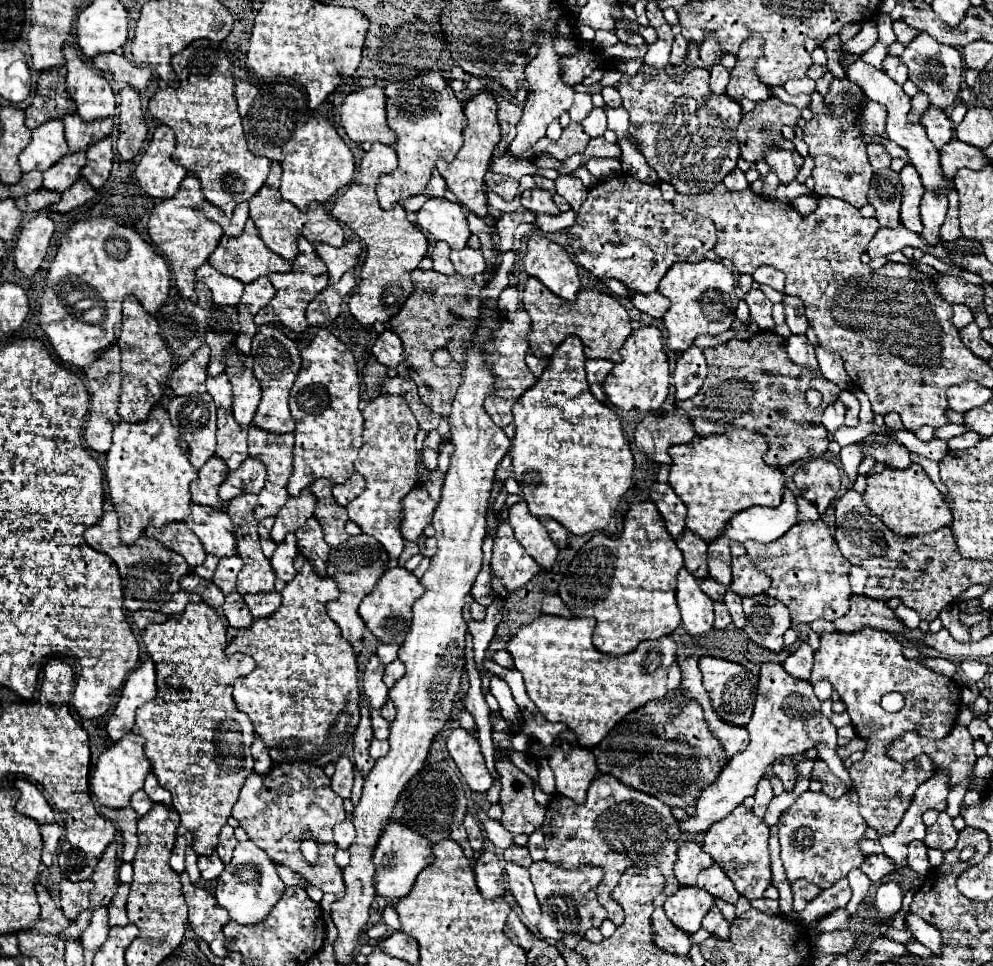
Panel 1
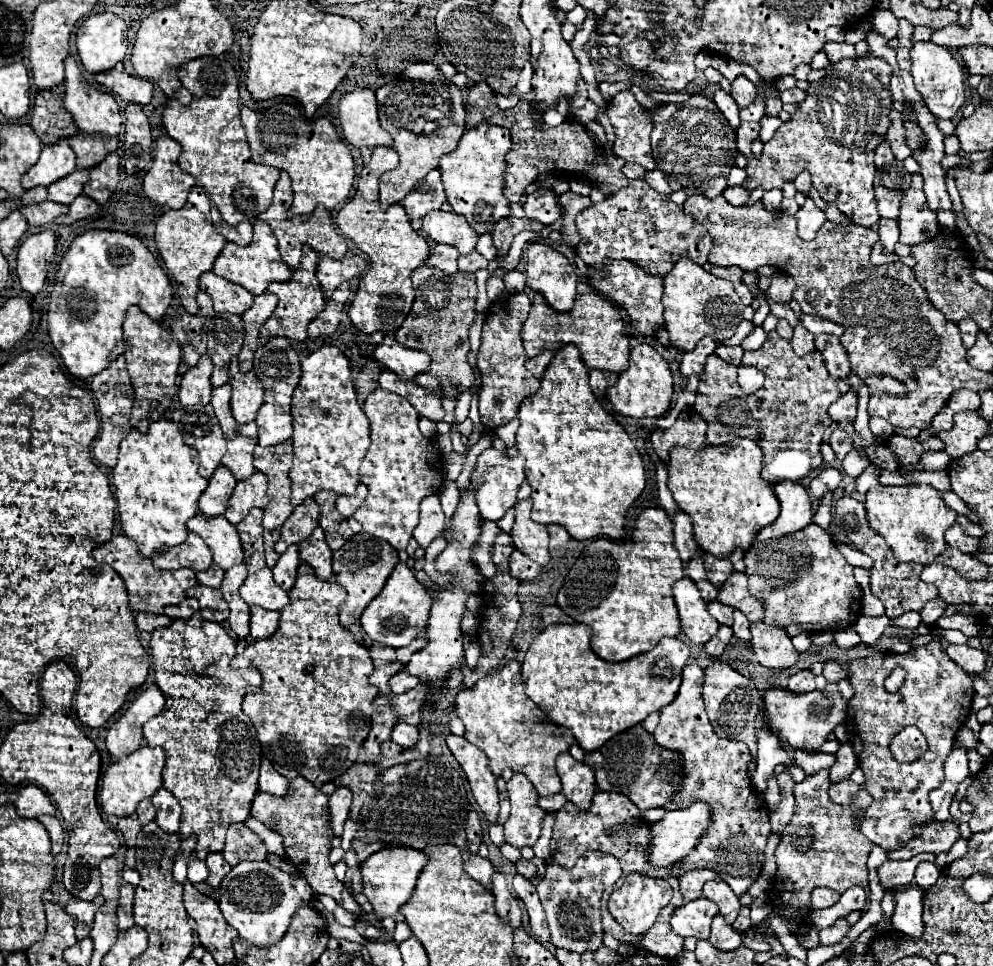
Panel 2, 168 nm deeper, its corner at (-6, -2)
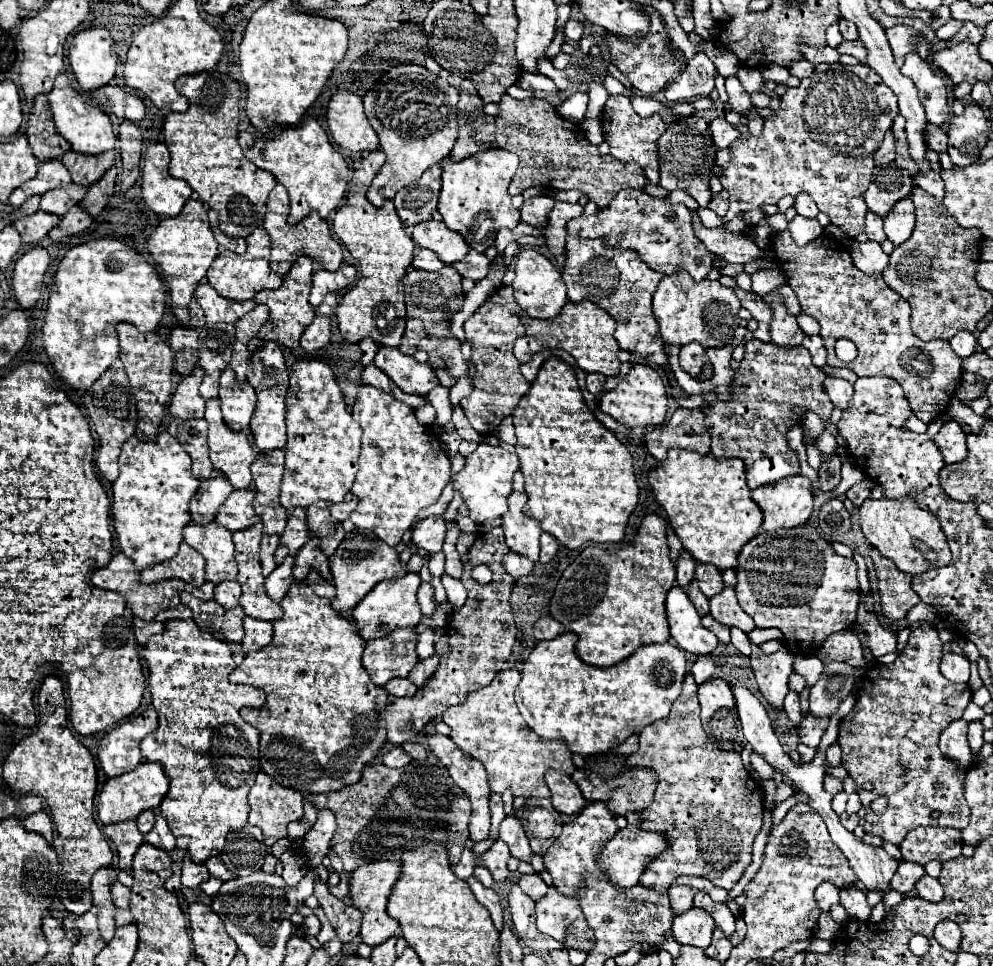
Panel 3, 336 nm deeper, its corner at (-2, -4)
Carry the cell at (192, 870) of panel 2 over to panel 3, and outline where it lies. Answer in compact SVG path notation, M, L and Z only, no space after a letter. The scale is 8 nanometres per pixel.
M189 855L183 859L183 871L181 871L181 883L183 887L199 887L203 881L207 881L211 875L203 863L193 863Z

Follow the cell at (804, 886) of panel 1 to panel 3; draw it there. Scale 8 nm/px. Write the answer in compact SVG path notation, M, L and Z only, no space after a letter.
M821 883L817 887L817 891L815 891L815 901L817 901L819 909L823 913L827 913L831 909L831 905L839 903L839 889L835 885L831 885L831 883Z

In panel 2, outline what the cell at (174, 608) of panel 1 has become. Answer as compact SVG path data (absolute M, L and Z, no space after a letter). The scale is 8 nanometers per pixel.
M185 599L181 605L166 607L164 614L171 619L189 619L199 609L199 603L195 599Z

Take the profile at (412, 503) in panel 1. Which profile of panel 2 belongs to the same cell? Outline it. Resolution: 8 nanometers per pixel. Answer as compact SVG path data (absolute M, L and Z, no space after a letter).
M429 495L421 501L421 521L415 527L413 537L417 543L427 549L427 545L445 531L445 515L441 511L441 503L437 495Z

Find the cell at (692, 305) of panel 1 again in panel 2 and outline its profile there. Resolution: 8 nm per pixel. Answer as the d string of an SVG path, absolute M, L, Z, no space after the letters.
M681 259L675 269L663 277L663 305L665 305L665 327L669 331L669 343L679 351L695 349L701 337L713 337L725 341L735 335L743 321L743 303L739 301L733 283L707 273L703 267L689 259Z

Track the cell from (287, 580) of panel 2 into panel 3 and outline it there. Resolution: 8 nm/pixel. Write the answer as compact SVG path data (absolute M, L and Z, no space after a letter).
M289 555L281 565L275 567L275 571L271 575L265 577L265 591L277 603L281 603L281 599L285 597L289 585L295 581L293 579L293 561L295 559Z

